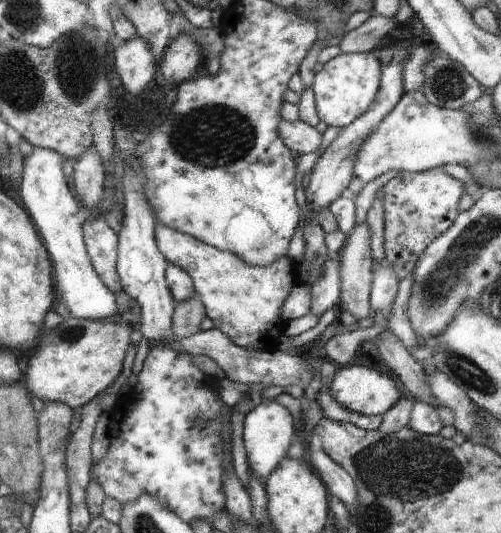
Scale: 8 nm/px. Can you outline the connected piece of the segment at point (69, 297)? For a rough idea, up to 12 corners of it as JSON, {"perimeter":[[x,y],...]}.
{"perimeter":[[34,146],[18,193],[56,269],[59,307],[119,315],[89,263],[63,156]]}

